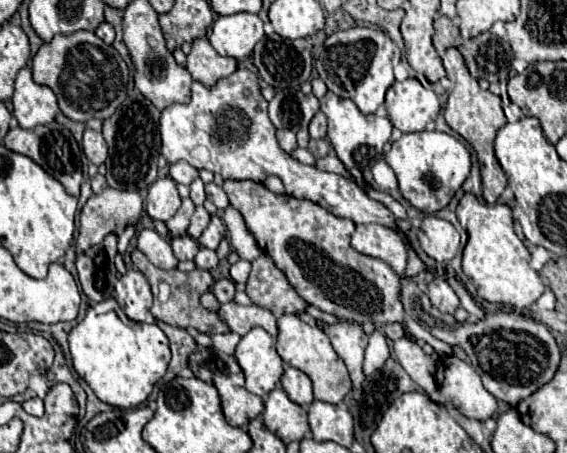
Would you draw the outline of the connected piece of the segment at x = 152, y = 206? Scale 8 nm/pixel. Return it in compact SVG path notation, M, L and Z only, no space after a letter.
M162 177L148 189L146 197L146 211L152 219L168 221L180 207L180 195L174 179Z

